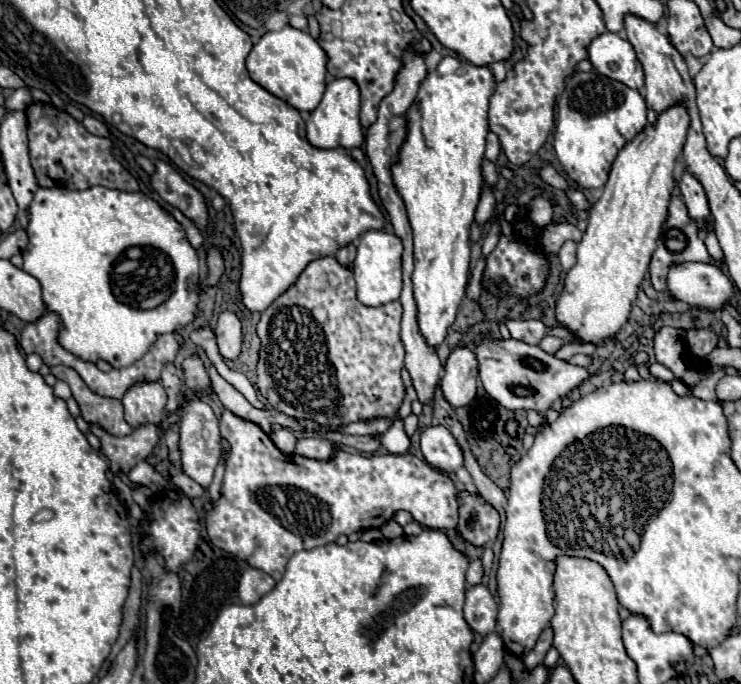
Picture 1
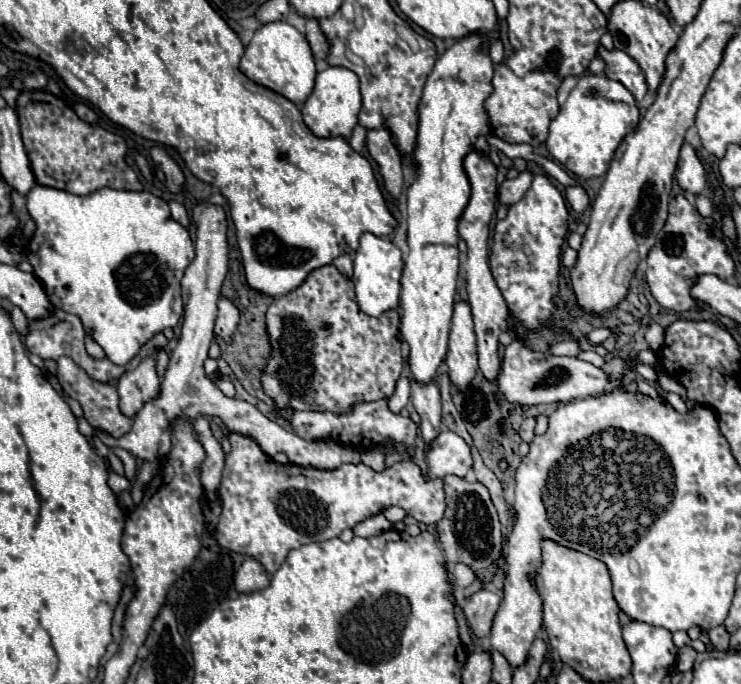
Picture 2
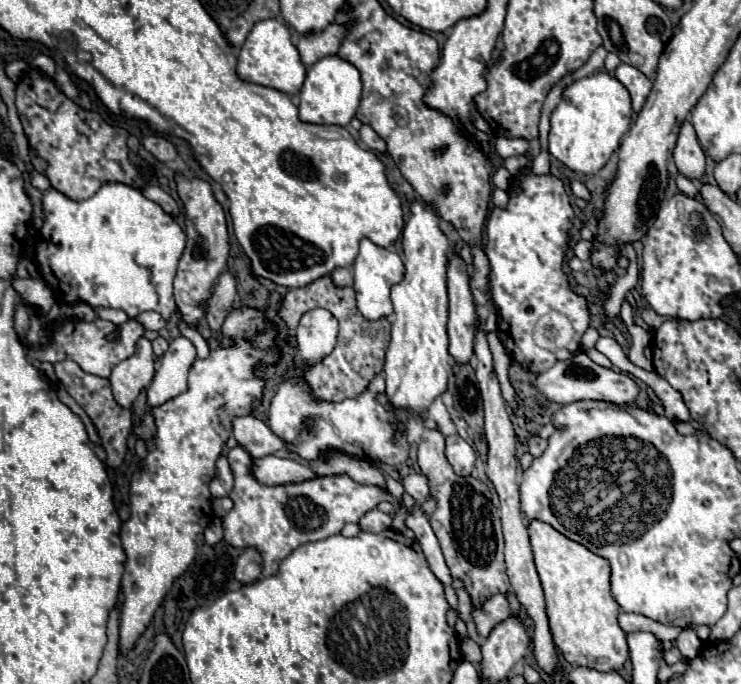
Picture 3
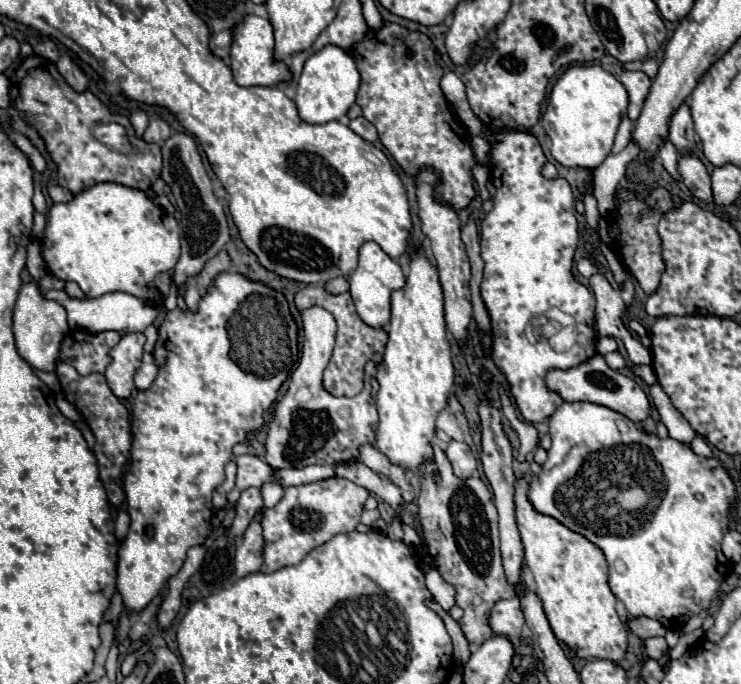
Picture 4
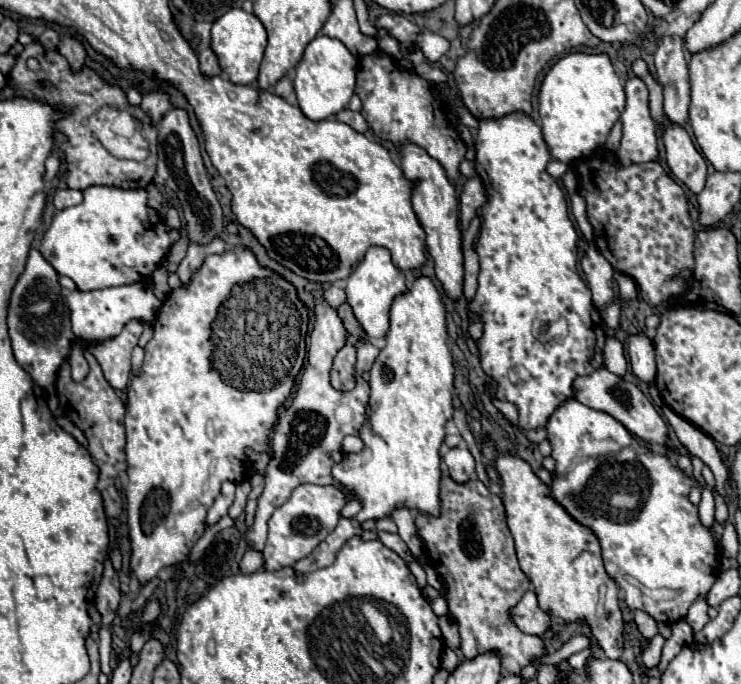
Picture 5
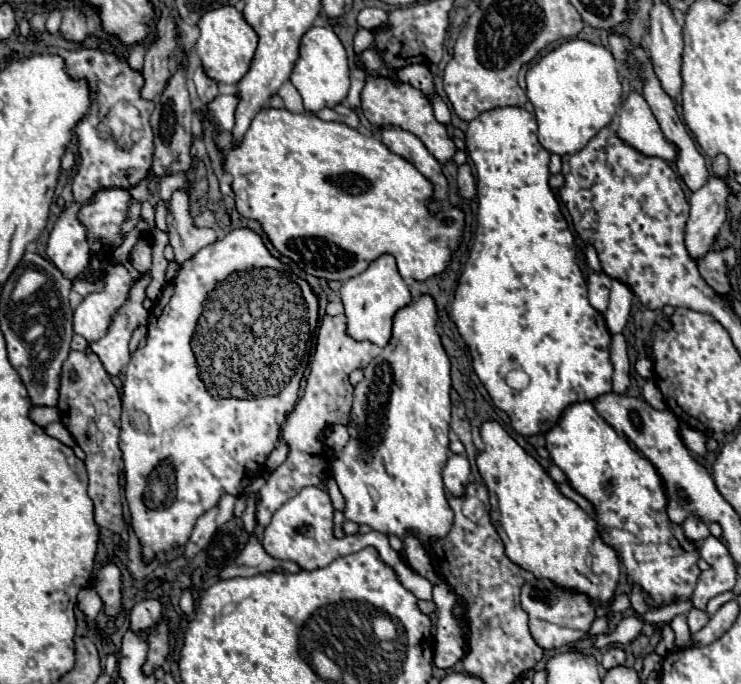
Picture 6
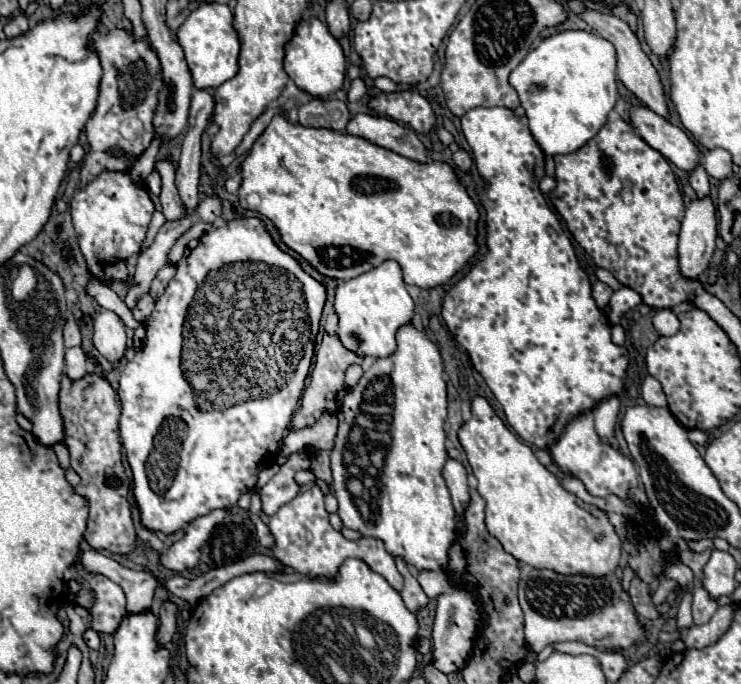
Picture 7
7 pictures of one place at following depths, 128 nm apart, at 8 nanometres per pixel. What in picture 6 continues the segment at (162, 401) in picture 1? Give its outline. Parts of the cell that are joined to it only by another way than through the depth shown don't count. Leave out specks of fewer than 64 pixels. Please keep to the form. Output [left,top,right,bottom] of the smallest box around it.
[90,274,150,374]

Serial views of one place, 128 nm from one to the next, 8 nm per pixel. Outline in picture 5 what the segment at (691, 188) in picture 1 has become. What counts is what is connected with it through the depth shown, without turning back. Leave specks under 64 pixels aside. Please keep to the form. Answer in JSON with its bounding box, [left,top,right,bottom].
[654,36,690,124]

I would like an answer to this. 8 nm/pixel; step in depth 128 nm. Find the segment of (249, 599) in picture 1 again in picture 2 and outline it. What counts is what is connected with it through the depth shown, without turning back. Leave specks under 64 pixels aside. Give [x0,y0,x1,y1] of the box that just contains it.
[234,558,268,592]

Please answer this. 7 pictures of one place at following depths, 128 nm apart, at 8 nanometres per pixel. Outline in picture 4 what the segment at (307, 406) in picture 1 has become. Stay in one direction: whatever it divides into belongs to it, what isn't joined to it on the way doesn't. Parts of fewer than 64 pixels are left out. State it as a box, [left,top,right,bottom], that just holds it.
[296,284,388,396]

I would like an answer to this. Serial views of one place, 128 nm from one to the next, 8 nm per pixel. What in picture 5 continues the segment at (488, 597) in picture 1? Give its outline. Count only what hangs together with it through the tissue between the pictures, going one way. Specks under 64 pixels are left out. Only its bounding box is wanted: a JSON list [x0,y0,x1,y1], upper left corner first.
[512,590,554,638]

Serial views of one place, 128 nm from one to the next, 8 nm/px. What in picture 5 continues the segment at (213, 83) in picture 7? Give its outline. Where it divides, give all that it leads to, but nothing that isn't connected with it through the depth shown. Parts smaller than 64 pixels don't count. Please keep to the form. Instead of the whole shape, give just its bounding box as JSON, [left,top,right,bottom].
[210,8,266,84]

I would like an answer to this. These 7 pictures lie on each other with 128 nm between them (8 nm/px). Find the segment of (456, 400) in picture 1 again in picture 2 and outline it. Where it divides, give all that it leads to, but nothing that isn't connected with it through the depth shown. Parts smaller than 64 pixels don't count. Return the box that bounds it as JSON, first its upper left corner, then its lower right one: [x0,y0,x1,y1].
[446,300,478,388]

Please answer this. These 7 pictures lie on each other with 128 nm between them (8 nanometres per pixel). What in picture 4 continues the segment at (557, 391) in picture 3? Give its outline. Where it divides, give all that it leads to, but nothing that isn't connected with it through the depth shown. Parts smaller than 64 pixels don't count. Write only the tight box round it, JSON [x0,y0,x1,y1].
[546,354,650,424]

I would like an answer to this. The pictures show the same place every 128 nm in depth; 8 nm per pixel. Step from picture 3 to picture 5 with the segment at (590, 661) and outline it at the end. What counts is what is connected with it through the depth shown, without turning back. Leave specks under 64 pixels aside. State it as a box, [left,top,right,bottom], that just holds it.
[496,454,624,658]

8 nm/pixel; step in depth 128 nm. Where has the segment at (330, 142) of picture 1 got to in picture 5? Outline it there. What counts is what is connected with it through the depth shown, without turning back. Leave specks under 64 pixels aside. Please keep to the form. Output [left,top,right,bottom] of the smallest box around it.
[294,34,356,120]

